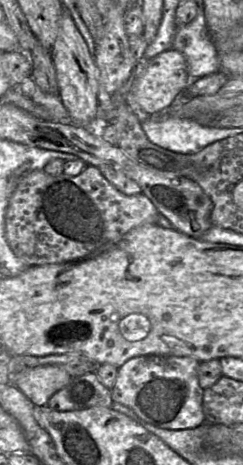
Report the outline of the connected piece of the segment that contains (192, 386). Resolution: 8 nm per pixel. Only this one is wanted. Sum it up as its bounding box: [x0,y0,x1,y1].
[110,357,205,430]

